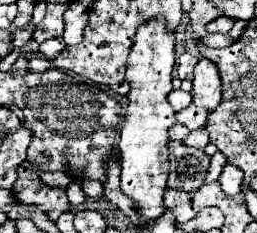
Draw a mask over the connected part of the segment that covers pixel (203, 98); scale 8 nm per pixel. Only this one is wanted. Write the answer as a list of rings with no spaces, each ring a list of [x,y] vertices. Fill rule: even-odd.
[[[199,59],[193,79],[193,105],[213,111],[221,101],[221,79],[217,67],[209,59]]]

